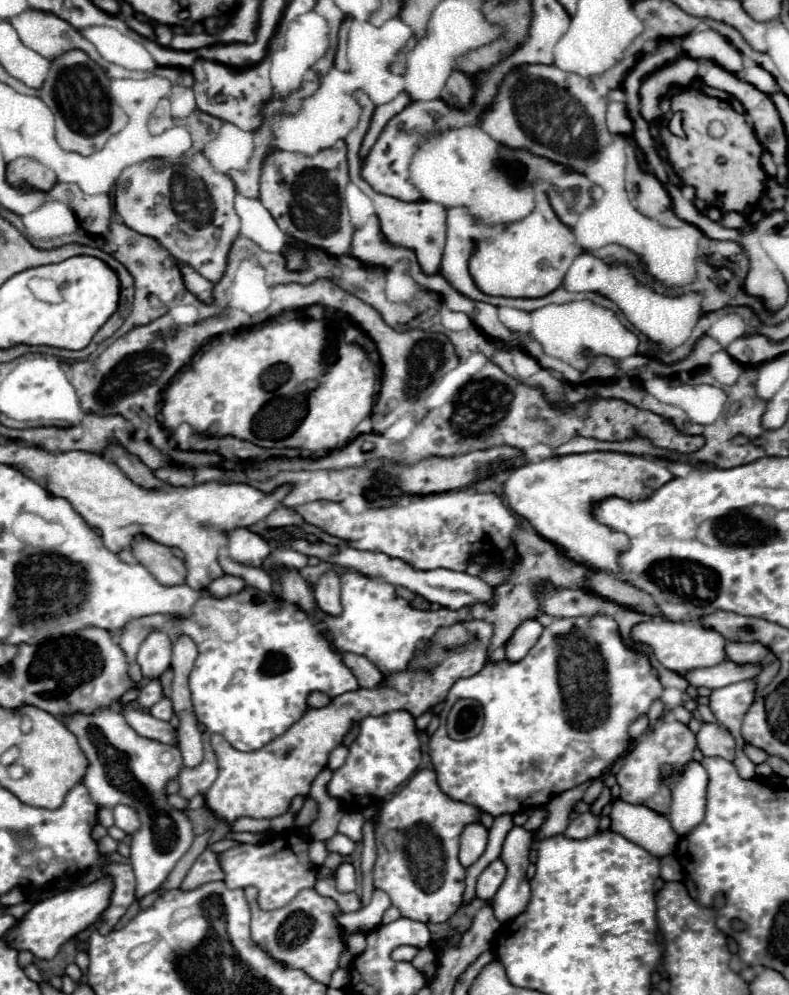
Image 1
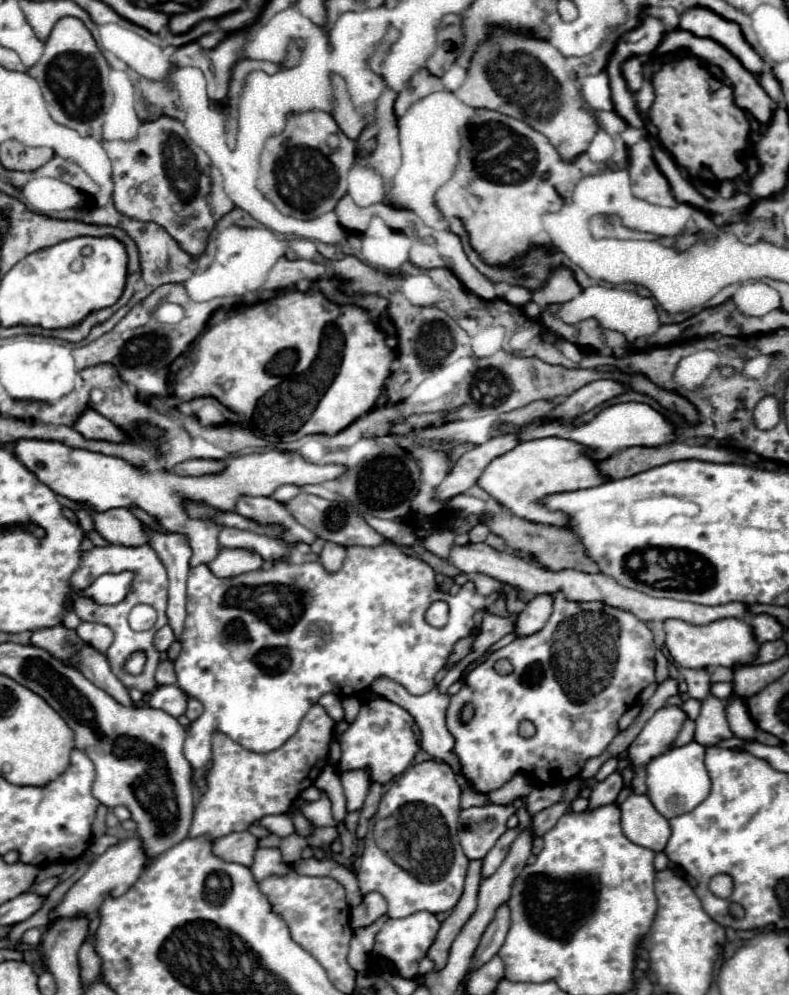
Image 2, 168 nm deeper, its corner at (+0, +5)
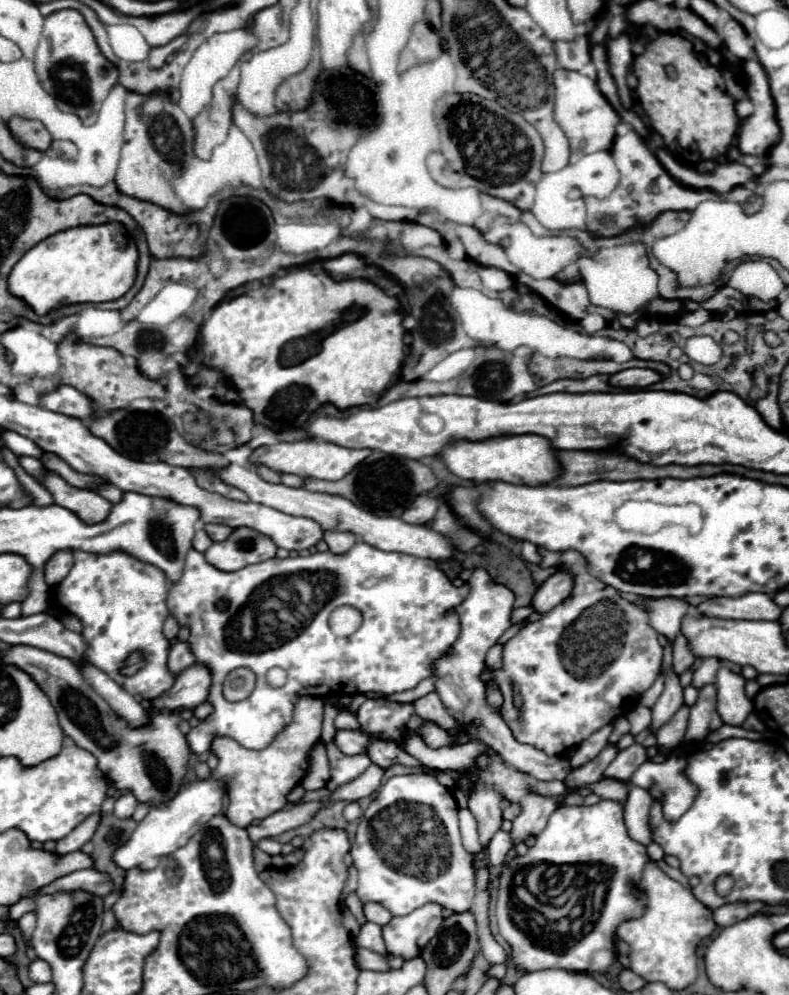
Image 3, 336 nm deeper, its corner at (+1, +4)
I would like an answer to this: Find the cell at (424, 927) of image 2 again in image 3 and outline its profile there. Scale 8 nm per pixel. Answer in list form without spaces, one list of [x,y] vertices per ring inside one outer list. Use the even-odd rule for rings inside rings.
[[[427,903],[409,915],[393,917],[383,927],[383,939],[389,951],[393,951],[393,955],[405,955],[405,959],[419,957],[425,943],[437,935],[443,923],[441,911],[441,905]]]

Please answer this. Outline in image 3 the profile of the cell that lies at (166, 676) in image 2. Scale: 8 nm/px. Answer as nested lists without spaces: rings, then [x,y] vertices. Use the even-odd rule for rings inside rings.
[[[173,641],[171,653],[169,653],[169,669],[179,675],[185,667],[195,663],[195,655],[191,653],[191,647],[187,641]]]

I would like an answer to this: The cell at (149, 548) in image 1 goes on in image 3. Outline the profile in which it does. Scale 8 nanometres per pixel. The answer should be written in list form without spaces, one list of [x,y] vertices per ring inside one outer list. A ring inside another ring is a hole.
[[[43,469],[41,485],[53,495],[53,501],[57,505],[71,509],[73,513],[81,515],[81,519],[85,519],[87,523],[99,523],[101,519],[105,519],[105,515],[109,515],[111,503],[107,499],[97,495],[95,491],[77,489],[69,485],[53,471]]]

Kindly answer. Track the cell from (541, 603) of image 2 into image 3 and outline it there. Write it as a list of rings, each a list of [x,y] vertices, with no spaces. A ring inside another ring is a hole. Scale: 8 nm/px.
[[[559,569],[555,575],[551,575],[535,593],[533,597],[533,607],[539,613],[547,613],[553,607],[557,607],[557,603],[561,603],[563,599],[569,597],[573,589],[573,575],[567,569]]]

